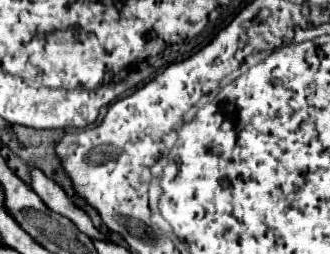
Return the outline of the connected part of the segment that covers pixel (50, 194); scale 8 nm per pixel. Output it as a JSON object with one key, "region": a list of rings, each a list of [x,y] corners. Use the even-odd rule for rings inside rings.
{"region":[[[29,168],[29,176],[31,176],[31,188],[37,192],[37,196],[45,202],[47,208],[51,208],[53,212],[69,218],[83,234],[87,234],[89,238],[105,238],[89,220],[89,216],[77,208],[67,194],[63,192],[63,188],[59,184],[55,184],[53,180],[49,180],[39,168]]]}

